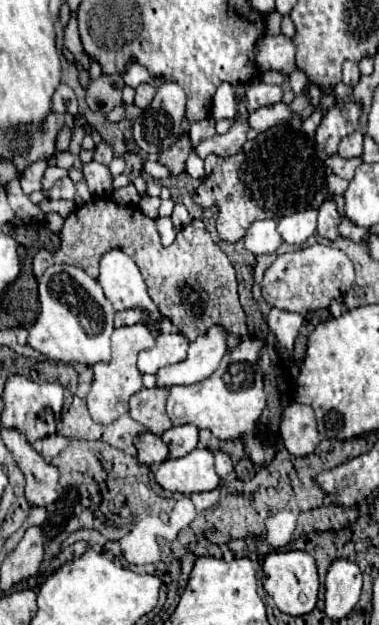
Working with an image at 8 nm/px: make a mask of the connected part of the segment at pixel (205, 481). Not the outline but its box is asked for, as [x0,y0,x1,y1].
[154,447,220,493]

